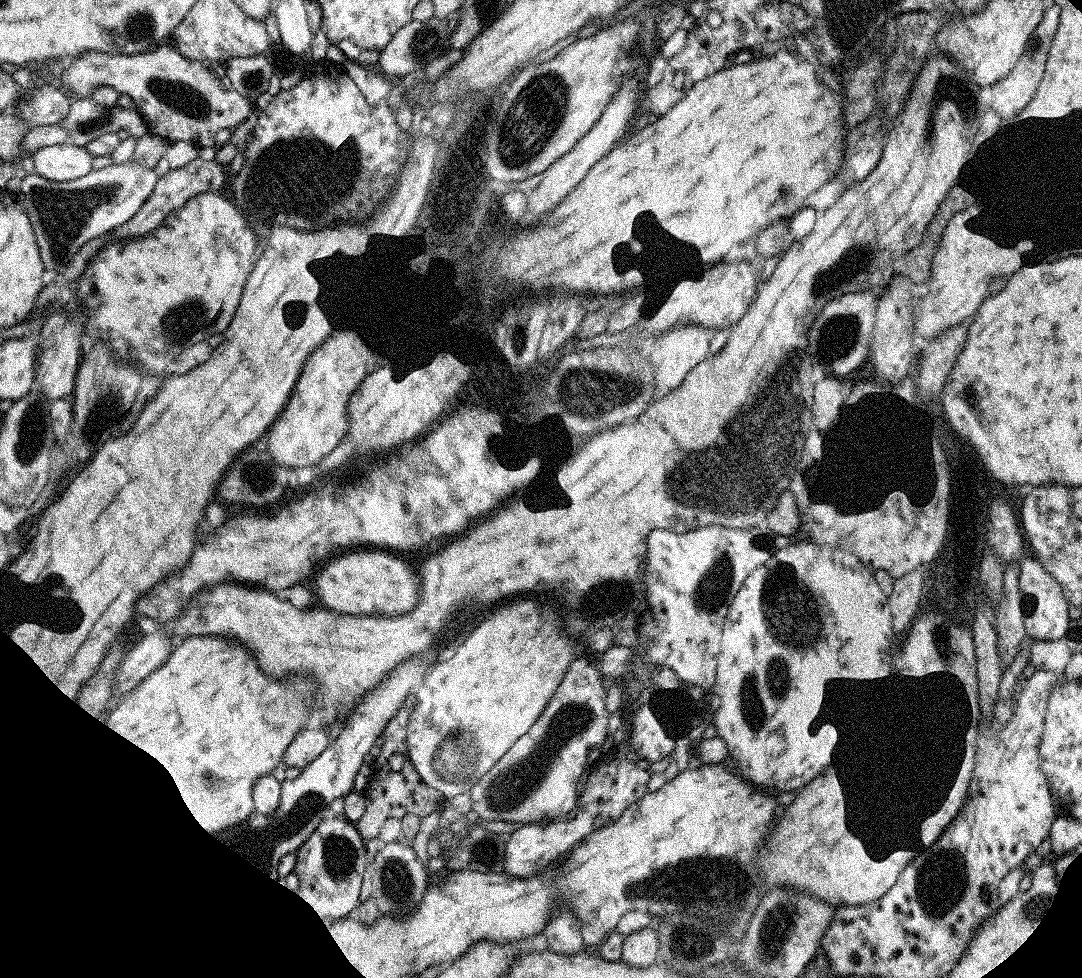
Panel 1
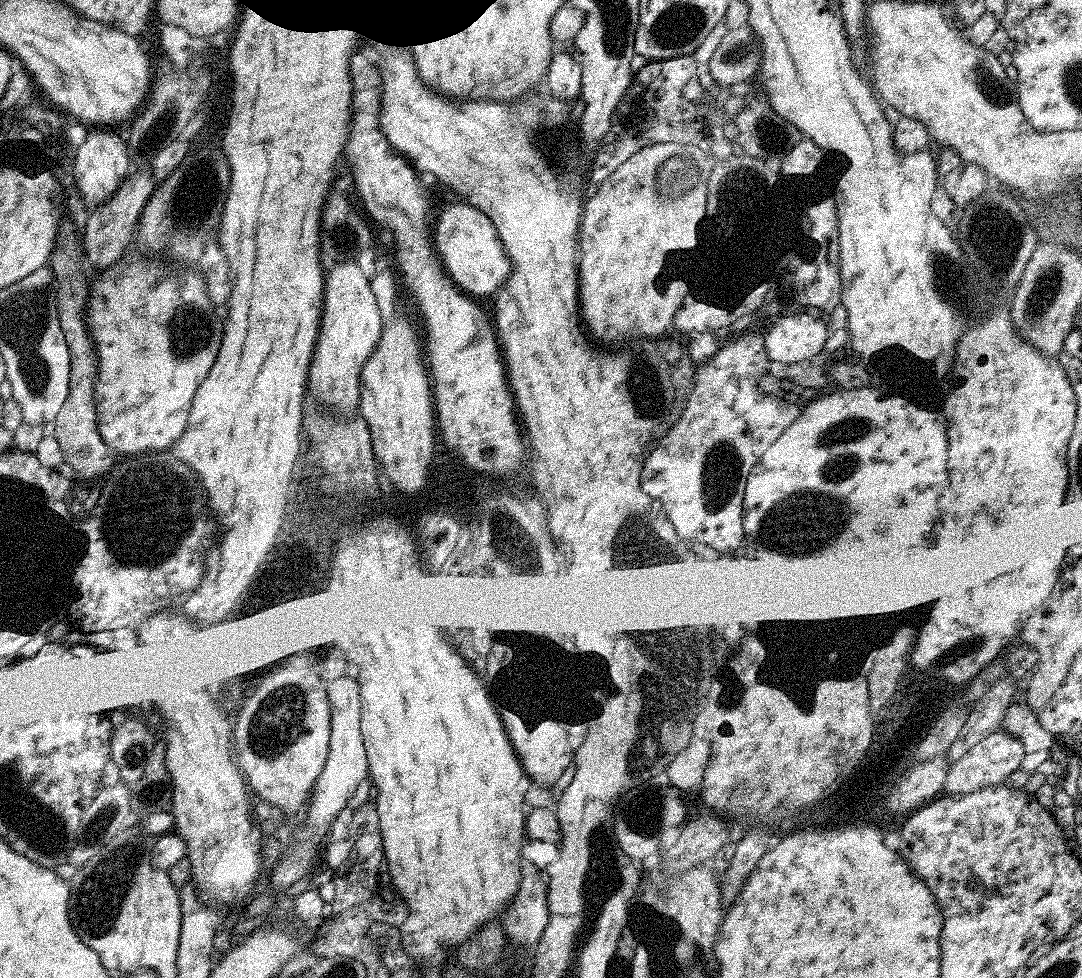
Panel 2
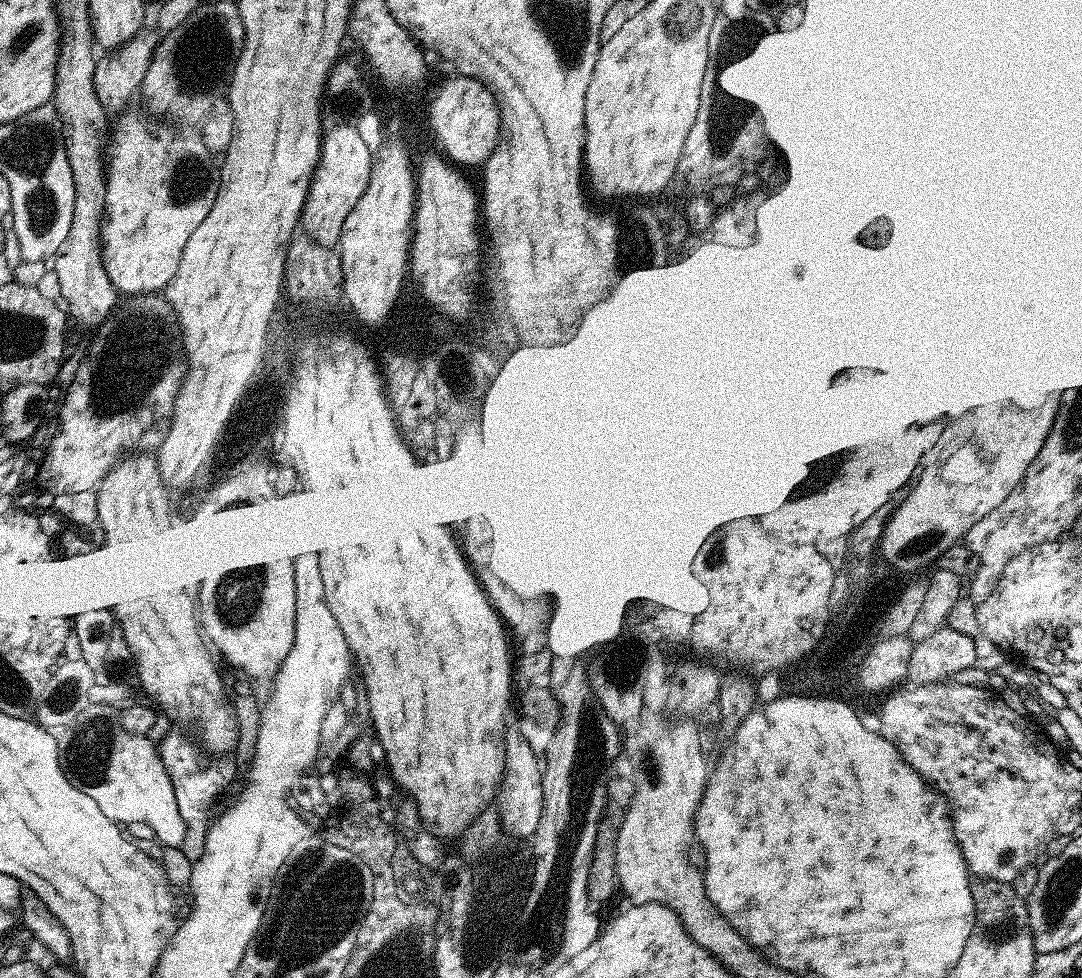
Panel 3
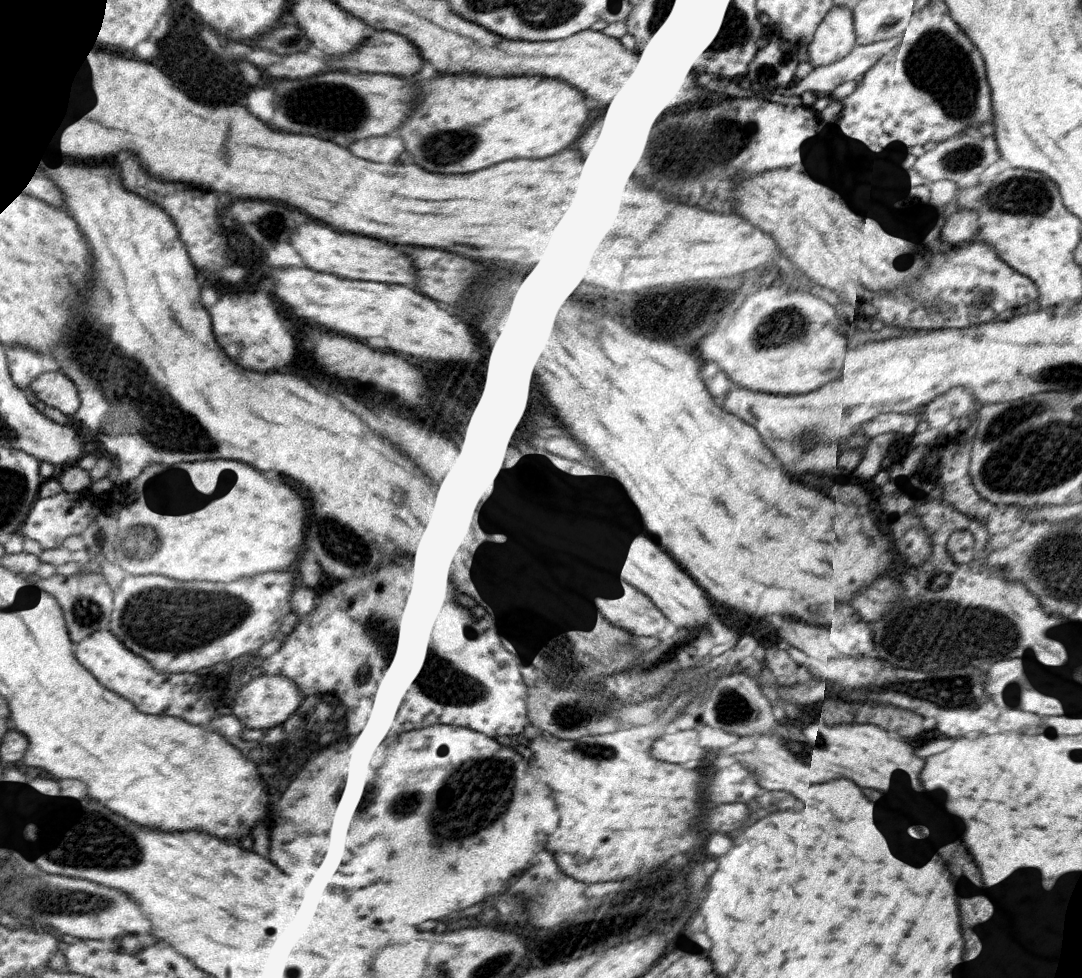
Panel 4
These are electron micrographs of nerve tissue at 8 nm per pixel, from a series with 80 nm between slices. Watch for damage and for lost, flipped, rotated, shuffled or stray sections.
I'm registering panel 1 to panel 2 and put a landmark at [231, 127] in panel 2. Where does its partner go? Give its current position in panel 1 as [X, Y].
[96, 462]

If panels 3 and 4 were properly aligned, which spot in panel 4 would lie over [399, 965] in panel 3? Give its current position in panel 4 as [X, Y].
[1040, 558]

